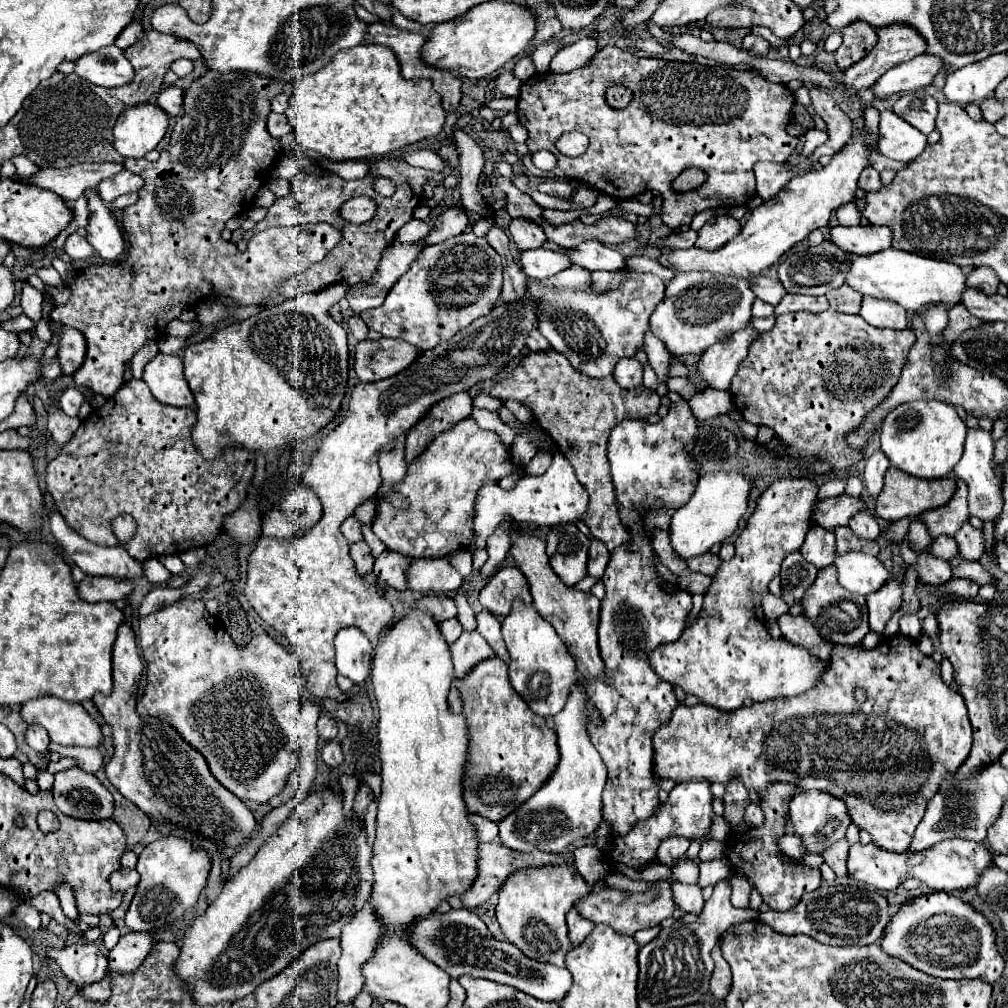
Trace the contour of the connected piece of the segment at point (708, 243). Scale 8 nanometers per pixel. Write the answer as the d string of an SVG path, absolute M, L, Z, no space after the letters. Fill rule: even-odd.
M716 216L708 220L700 232L696 246L704 250L718 250L718 246L724 246L724 242L732 240L740 232L740 222L732 216Z

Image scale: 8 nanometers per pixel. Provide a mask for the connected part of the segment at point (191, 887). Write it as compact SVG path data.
M168 834L144 846L136 864L140 882L126 912L126 926L134 932L156 932L182 918L184 912L198 902L200 892L206 888L210 868L210 854L202 848L194 848L180 836Z

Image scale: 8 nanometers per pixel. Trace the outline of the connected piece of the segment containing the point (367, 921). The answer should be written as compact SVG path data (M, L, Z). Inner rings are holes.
M368 900L364 910L352 918L342 930L342 956L338 968L338 990L336 1000L352 1004L360 994L364 980L360 978L360 966L372 956L376 938L380 938L380 922L372 914L372 902Z

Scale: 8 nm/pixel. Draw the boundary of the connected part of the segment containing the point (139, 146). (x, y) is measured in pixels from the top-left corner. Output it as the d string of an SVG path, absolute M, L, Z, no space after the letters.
M154 104L126 108L114 126L114 148L124 158L144 158L164 138L168 116Z

